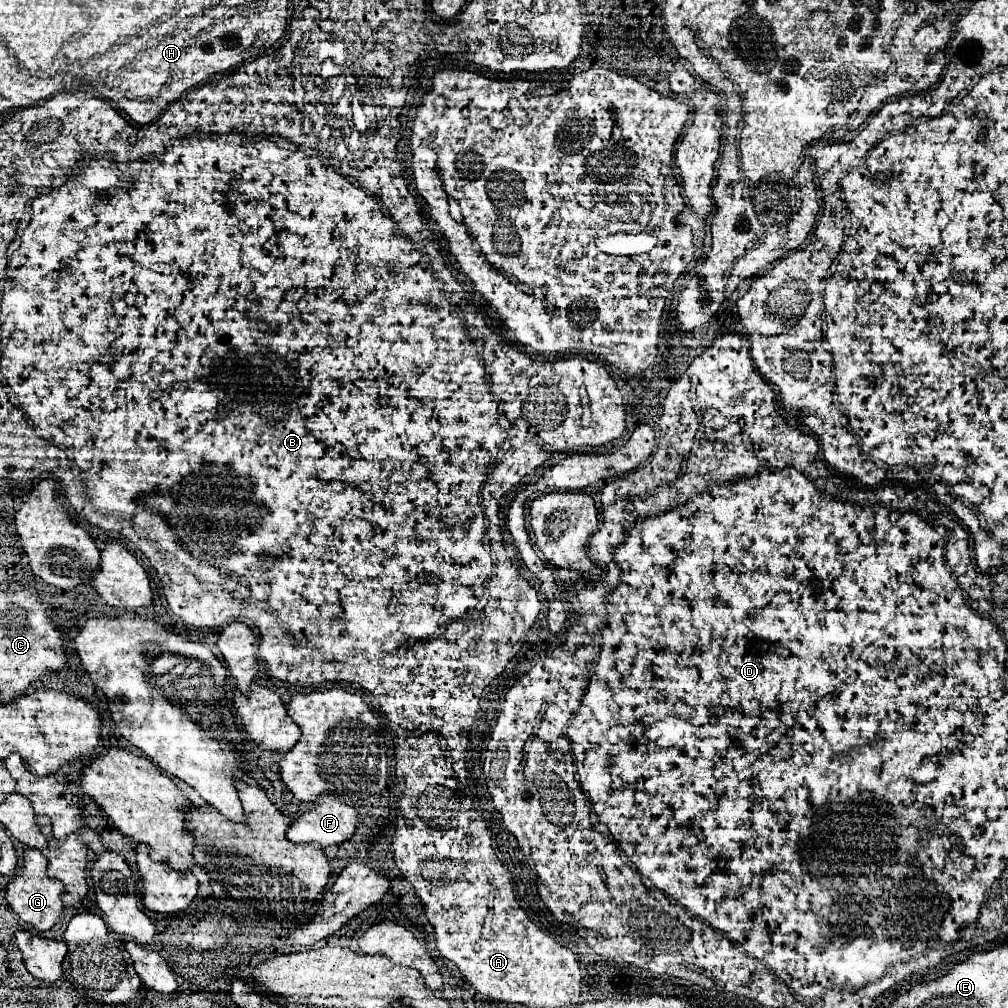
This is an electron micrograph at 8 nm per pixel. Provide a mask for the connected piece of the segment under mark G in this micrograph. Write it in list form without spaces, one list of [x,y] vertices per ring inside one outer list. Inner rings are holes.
[[[27,848],[25,854],[23,854],[23,866],[17,870],[15,876],[17,876],[17,878],[13,878],[13,880],[7,884],[7,890],[5,890],[5,898],[7,898],[9,906],[11,906],[11,910],[13,910],[21,920],[25,920],[27,924],[31,924],[35,930],[39,930],[39,932],[51,930],[53,924],[57,922],[57,918],[59,918],[61,912],[63,912],[61,894],[65,892],[65,888],[63,888],[61,882],[51,880],[51,878],[47,876],[47,858],[41,854],[41,850]]]

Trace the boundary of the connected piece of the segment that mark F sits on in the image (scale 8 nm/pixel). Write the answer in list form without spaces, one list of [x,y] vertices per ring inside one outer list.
[[[321,796],[317,806],[301,814],[289,828],[287,838],[299,844],[317,844],[321,848],[341,844],[355,832],[357,810],[333,796]]]

